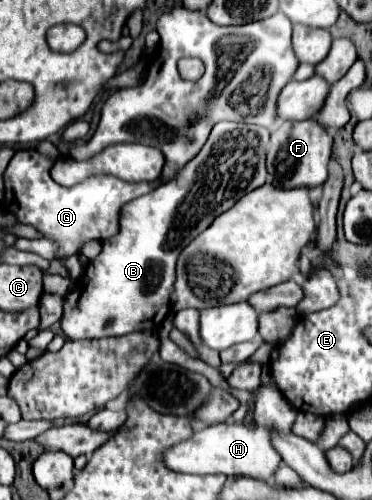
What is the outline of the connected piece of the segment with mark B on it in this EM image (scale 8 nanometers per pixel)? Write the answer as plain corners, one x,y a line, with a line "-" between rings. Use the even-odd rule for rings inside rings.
220,121
214,125
206,145
200,153
168,183
160,185
146,197
138,197
122,207
120,213
120,233
102,243
102,253
88,263
82,279
64,297
62,329
68,339
100,339
100,337
120,337
132,331
152,331
162,325
168,315
170,293
174,289
174,267
180,251
210,223
236,205
246,193
262,187
266,183
266,149
270,133
258,125

